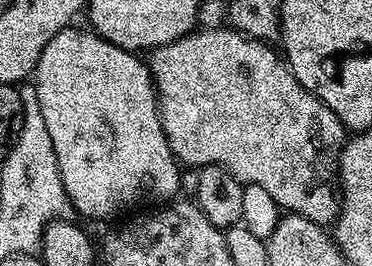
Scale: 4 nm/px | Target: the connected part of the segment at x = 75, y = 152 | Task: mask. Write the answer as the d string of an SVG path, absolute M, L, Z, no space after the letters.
M72 25L66 27L61 33L57 33L57 37L53 37L53 41L49 41L49 45L45 45L39 63L33 72L33 82L37 89L37 101L41 109L41 117L45 117L45 125L49 128L49 137L53 137L53 153L57 153L57 165L61 173L61 181L65 185L65 193L69 197L72 208L78 214L80 211L81 214L88 215L91 219L103 219L106 215L115 215L118 211L123 211L126 207L141 202L143 198L171 201L181 191L179 186L181 167L175 154L169 149L167 135L159 120L159 100L155 94L155 82L151 80L151 69L144 60L142 63L139 59L142 58L136 52L113 45L90 29L82 31L78 25Z

